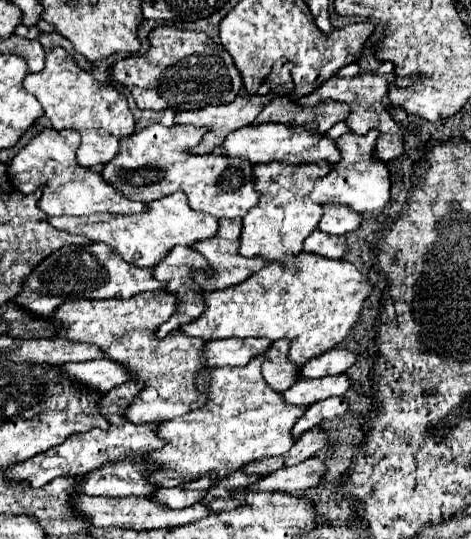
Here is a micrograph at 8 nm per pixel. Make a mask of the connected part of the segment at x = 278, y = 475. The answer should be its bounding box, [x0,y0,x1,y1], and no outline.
[251,458,327,494]

